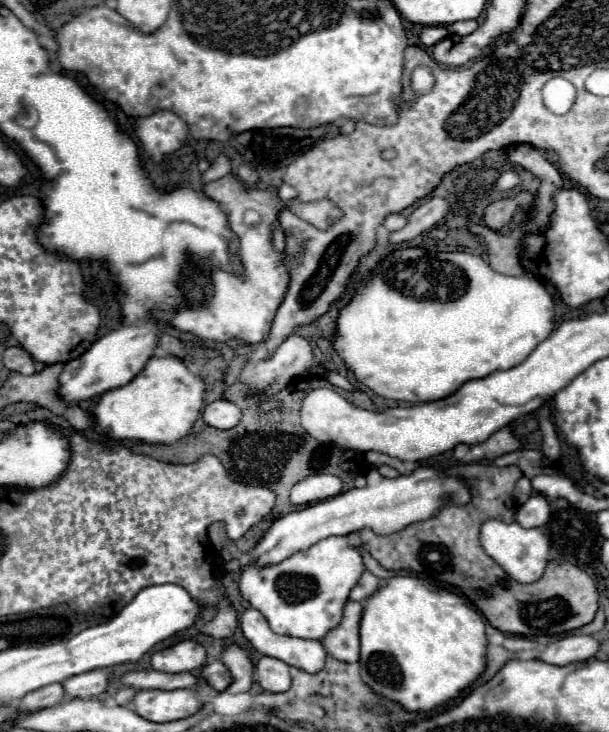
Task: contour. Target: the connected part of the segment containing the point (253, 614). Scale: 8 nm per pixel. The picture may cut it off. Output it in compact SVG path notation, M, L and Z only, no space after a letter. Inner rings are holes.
M246 609L242 613L240 627L244 631L244 637L262 655L276 657L286 665L304 669L308 673L318 673L324 667L326 651L320 641L278 635L268 627L268 621L256 609Z

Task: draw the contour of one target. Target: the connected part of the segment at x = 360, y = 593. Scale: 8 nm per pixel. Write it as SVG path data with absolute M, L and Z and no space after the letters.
M366 571L366 573L360 577L358 585L352 589L350 599L352 599L352 601L366 601L368 597L372 597L372 595L380 589L380 585L382 585L382 581L380 581L378 577L374 577L370 571Z

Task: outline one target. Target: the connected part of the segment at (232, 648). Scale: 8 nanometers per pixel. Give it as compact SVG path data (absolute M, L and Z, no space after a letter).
M232 643L224 649L220 659L224 665L228 665L234 677L234 683L226 689L228 693L242 693L254 685L254 661L244 647Z

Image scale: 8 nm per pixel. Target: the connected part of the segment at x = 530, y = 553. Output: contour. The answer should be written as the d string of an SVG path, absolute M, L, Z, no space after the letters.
M488 519L480 527L480 545L514 581L520 581L520 583L538 581L544 575L544 569L548 565L550 543L548 543L548 537L538 527L524 529L516 521L504 523L498 519Z

